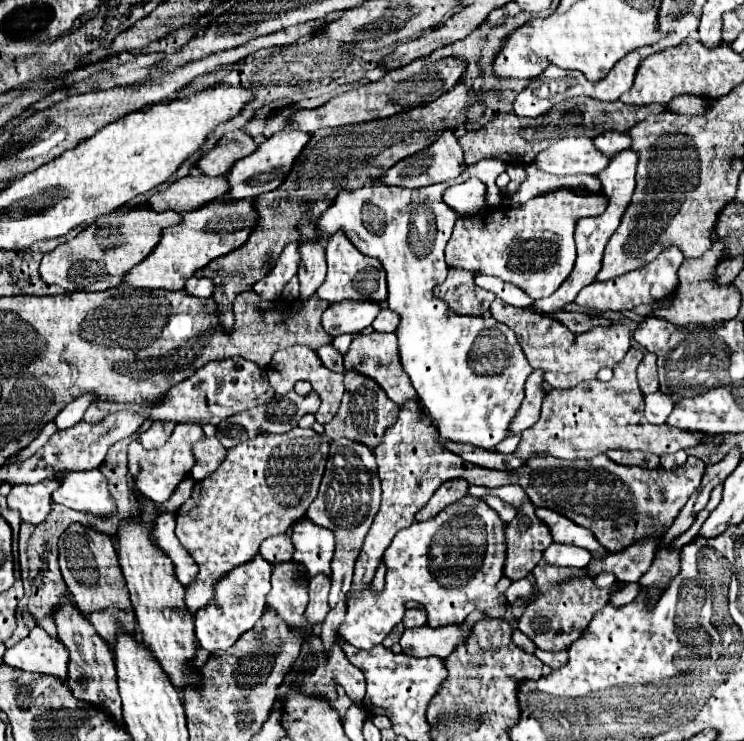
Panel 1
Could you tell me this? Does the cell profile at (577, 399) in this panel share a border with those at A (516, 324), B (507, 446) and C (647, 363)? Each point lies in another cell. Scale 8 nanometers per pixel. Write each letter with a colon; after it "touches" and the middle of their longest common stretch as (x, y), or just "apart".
A: touches (572, 386)
B: touches (517, 443)
C: touches (636, 376)

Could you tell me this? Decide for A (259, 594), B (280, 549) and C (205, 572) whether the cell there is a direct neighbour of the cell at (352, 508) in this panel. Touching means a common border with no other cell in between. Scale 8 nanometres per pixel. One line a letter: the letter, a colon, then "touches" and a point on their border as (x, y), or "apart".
A: apart
B: apart
C: touches (320, 480)

